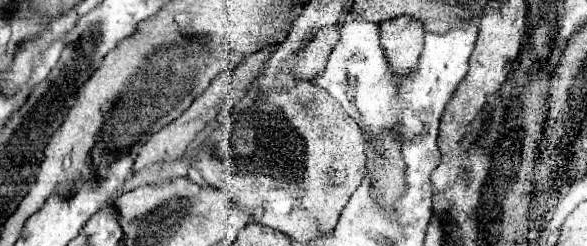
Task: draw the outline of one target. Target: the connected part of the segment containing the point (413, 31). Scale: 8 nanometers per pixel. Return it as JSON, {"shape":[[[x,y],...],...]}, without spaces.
{"shape":[[[409,16],[385,20],[379,24],[379,28],[379,42],[389,60],[389,70],[393,80],[399,82],[417,70],[417,60],[423,52],[425,30],[421,30],[417,20],[409,20]]]}

